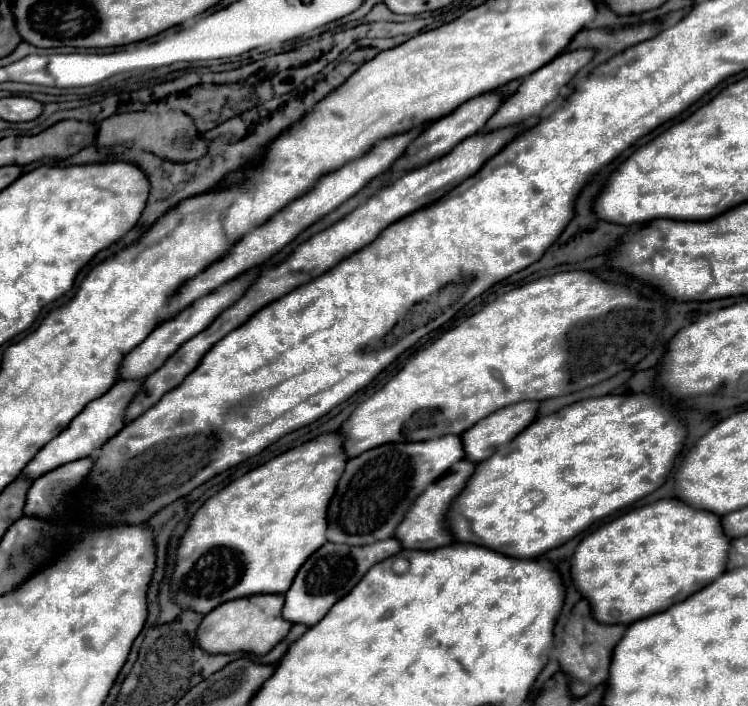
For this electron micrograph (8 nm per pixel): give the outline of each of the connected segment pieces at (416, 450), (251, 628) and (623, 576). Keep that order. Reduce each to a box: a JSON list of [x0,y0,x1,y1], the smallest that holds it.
[[327,435,465,545],[197,593,293,655],[573,499,731,623]]

